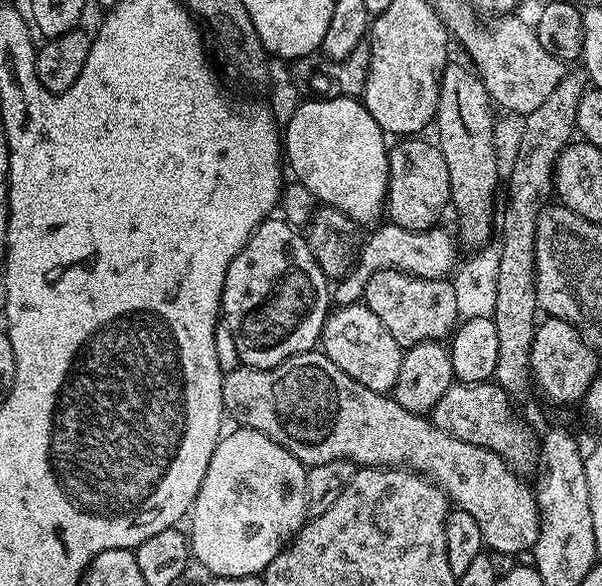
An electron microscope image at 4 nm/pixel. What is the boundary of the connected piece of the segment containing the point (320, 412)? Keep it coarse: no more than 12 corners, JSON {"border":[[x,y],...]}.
{"border":[[324,351],[224,372],[225,414],[306,468],[436,483],[517,557],[541,513],[503,457]]}

